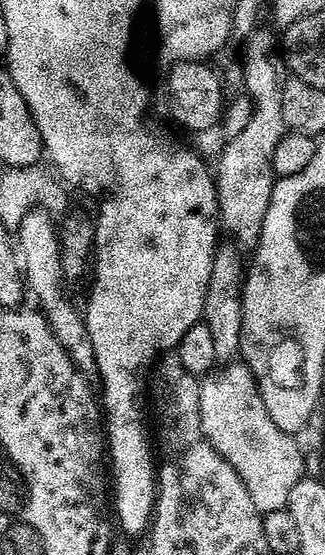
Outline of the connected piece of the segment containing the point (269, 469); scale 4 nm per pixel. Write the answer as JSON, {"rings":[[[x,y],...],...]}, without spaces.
{"rings":[[[232,360],[200,383],[199,397],[203,399],[200,414],[207,416],[207,428],[211,428],[211,432],[221,434],[218,447],[233,470],[237,470],[241,482],[245,482],[253,506],[257,506],[261,514],[286,508],[289,494],[297,482],[304,479],[305,452],[299,449],[295,441],[298,439],[292,433],[282,432],[277,422],[269,418],[269,410],[265,410],[265,402],[250,368],[241,360]]]}

